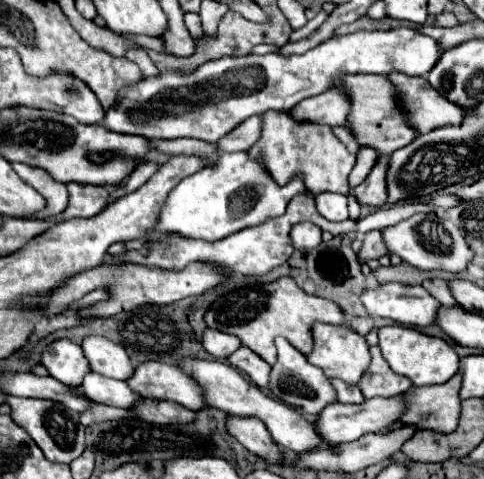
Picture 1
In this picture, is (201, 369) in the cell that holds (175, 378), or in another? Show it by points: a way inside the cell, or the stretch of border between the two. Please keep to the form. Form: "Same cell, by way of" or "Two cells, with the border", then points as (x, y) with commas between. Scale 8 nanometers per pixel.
Two cells, with the border (178, 365), (187, 373), (192, 373), (192, 376), (198, 381), (198, 384), (204, 391), (209, 407)

